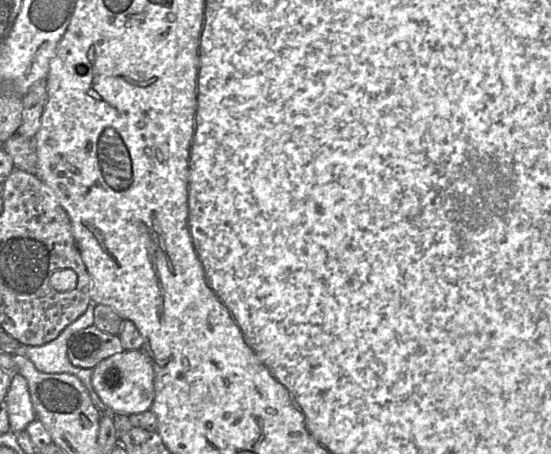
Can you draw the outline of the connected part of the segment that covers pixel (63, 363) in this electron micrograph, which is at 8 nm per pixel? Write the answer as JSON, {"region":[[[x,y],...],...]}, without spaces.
{"region":[[[91,303],[84,314],[68,325],[54,340],[42,346],[28,346],[25,356],[42,373],[67,373],[76,376],[87,389],[93,404],[101,411],[109,411],[93,388],[92,369],[73,366],[68,358],[70,337],[76,332],[94,325],[95,305]]]}

